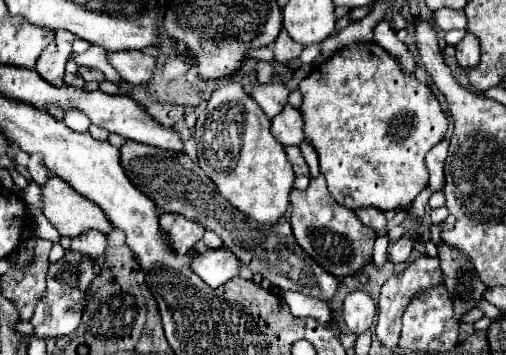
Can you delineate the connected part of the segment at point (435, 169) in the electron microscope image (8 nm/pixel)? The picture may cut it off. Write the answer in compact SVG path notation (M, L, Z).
M443 139L425 157L425 163L429 169L429 187L433 191L441 191L441 187L443 187L443 177L445 177L443 165L445 165L445 157L447 157L447 147L449 147L449 143L447 143L447 139Z

